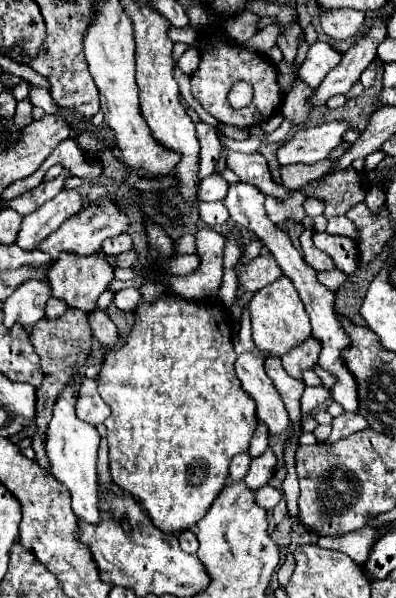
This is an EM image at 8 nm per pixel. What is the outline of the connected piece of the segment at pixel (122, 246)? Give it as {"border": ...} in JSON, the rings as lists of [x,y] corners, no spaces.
{"border":[[[120,234],[116,238],[110,238],[102,244],[102,252],[108,254],[108,256],[118,256],[122,252],[128,252],[132,250],[132,238],[130,234]]]}

